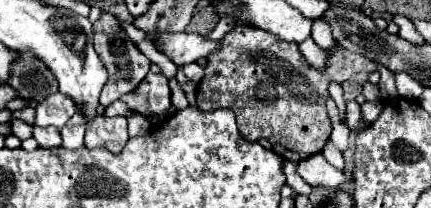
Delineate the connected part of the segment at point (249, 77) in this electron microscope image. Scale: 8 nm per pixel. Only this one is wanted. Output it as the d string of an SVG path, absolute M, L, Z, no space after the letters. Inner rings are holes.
M236 24L236 28L222 38L222 48L208 56L206 76L196 92L196 106L206 112L230 108L236 114L240 134L248 142L266 138L278 156L300 162L320 152L332 132L324 106L328 82L334 80L340 84L356 72L372 73L376 68L374 62L370 62L372 60L360 54L336 46L330 50L328 68L322 74L302 58L294 42L284 42L266 30Z

